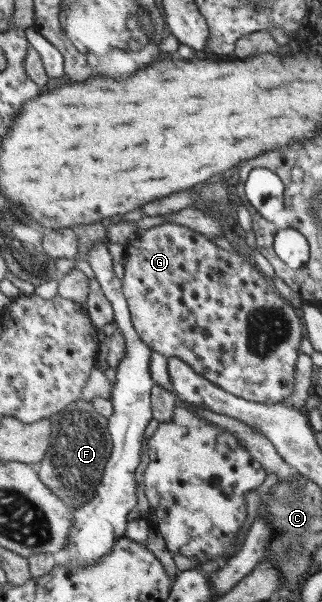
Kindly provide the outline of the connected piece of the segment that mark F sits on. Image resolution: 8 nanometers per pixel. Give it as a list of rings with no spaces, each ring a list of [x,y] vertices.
[[[76,399],[60,413],[51,416],[51,449],[37,465],[40,479],[69,508],[78,508],[92,500],[102,482],[104,470],[113,452],[113,439],[109,430],[109,417],[100,415],[89,401]]]

